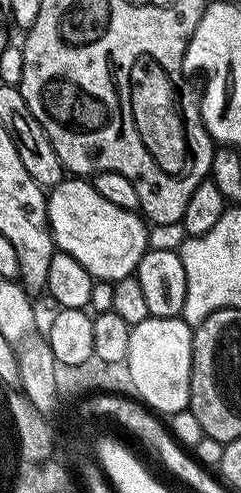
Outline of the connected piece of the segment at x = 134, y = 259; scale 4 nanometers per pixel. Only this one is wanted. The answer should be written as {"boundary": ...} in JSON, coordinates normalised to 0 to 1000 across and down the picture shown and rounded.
{"boundary":[[[266,363],[224,377],[195,400],[195,444],[212,452],[212,477],[232,499],[257,511],[303,517],[336,542],[365,546],[382,562],[419,570],[473,574],[548,560],[577,544],[577,527],[618,503],[614,458],[598,442],[564,426],[506,424],[485,420],[485,412],[452,412],[452,404],[402,389],[390,373],[361,363]]]}

